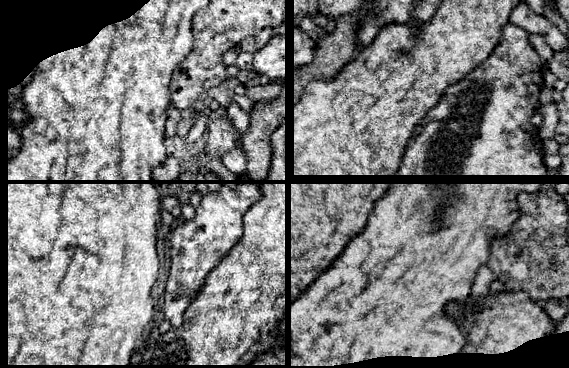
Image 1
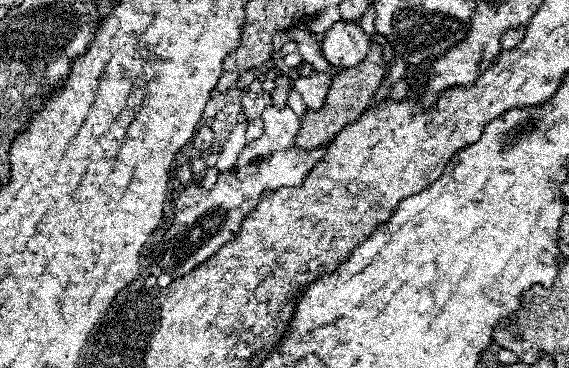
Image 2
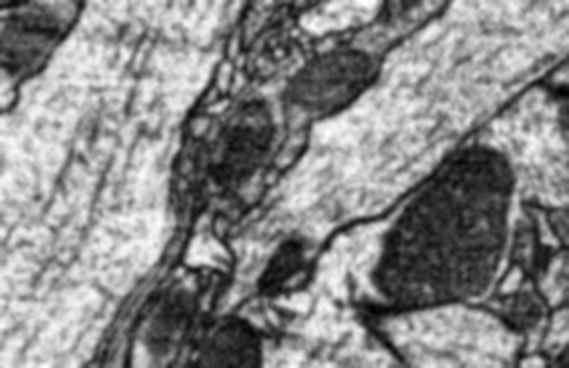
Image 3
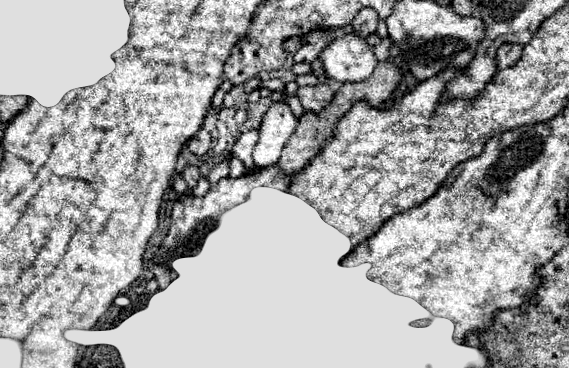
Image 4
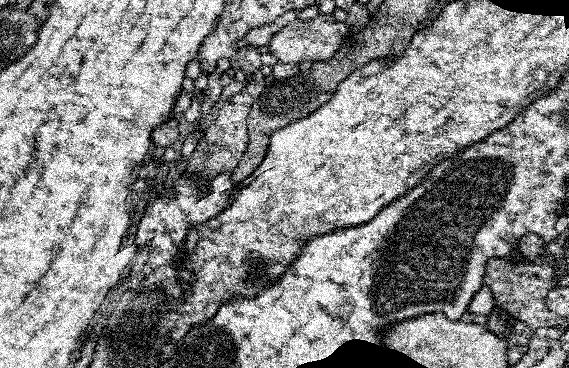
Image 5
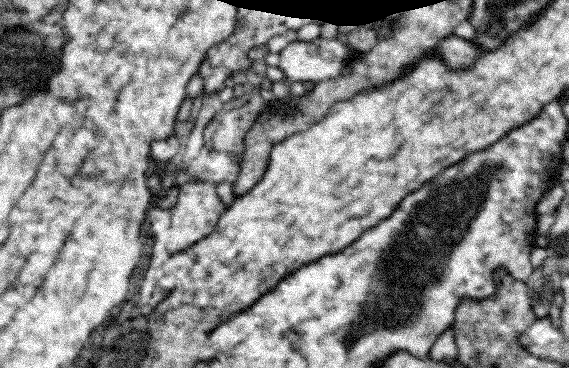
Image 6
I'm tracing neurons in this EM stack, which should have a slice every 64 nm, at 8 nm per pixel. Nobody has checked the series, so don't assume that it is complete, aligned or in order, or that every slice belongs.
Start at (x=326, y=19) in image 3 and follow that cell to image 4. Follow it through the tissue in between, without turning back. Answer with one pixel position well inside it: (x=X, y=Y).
(x=350, y=59)

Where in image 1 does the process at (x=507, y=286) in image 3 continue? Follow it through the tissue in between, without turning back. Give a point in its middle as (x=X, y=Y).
(x=482, y=284)

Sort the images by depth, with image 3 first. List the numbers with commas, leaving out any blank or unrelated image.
3, 5, 6, 1, 4, 2

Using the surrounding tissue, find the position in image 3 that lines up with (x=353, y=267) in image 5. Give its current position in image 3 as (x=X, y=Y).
(x=371, y=257)

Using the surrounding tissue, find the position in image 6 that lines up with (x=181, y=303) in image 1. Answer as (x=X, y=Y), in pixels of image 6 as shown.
(x=152, y=298)

